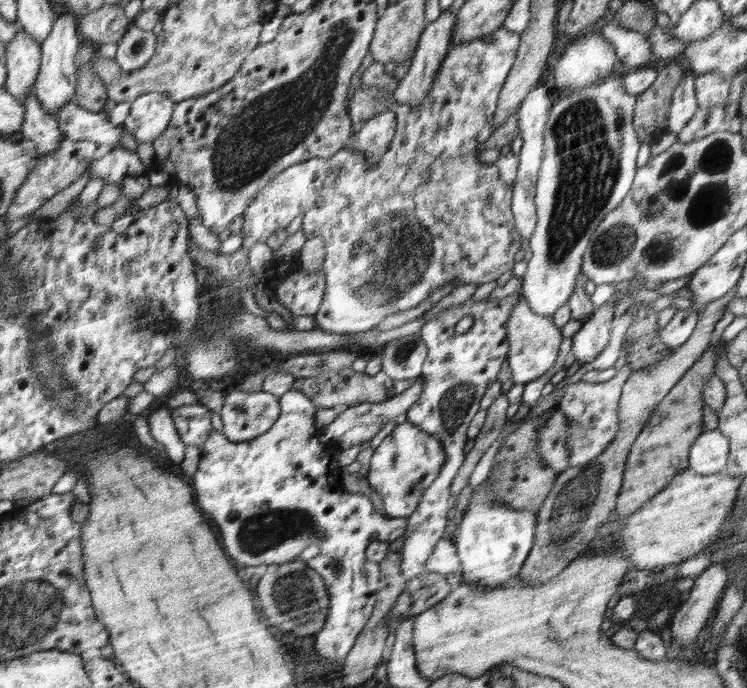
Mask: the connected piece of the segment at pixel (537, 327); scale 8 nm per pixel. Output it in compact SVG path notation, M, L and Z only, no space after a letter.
M521 290L516 293L519 294L519 301L512 309L511 318L507 322L510 352L507 353L506 363L511 368L513 384L525 385L548 372L556 364L563 336L561 335L561 328L558 328L549 316L538 316L530 310Z

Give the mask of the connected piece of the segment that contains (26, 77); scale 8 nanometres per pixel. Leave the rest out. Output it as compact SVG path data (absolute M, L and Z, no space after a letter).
M16 22L16 28L16 37L6 54L9 68L6 87L22 102L36 82L41 65L41 45L26 33L19 22Z

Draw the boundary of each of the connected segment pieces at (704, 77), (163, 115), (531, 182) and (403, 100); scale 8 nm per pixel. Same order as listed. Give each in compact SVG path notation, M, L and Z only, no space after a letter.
M706 72L695 78L695 97L697 107L709 108L724 103L726 105L730 90L729 80L724 79L719 72Z
M167 95L164 97L164 100L148 102L146 106L140 106L139 100L140 97L131 103L130 113L126 121L122 124L122 127L126 128L139 144L144 144L145 142L154 143L170 125L171 119L174 117L174 104L168 100Z
M535 84L535 87L525 94L521 100L518 114L518 123L520 123L518 132L519 137L523 140L521 151L517 154L519 157L519 164L517 168L517 176L515 184L512 187L511 207L513 217L515 218L516 230L523 235L524 238L530 238L534 232L537 223L537 214L535 209L535 184L541 167L541 160L543 157L543 132L544 124L548 121L548 114L550 114L552 104L548 100L548 90L542 84Z
M442 11L440 17L435 22L427 23L425 26L420 36L420 41L418 41L416 46L415 55L411 60L408 73L400 80L399 86L394 92L395 101L399 102L400 105L410 108L417 107L432 88L440 65L452 46L452 30L454 30L456 16L458 16L458 12Z

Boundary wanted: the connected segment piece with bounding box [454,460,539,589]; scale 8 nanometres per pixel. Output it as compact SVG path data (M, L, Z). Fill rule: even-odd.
M496 460L490 470L490 475L486 481L474 488L473 497L470 504L458 522L458 528L454 537L457 546L457 555L460 559L460 573L462 574L463 584L475 584L479 582L480 587L488 589L501 588L501 584L516 576L522 570L524 561L527 560L528 553L531 552L535 544L535 534L539 526L539 511L516 511L515 507L508 506L507 502L500 502L491 494L496 483L492 481L494 468L498 470Z

